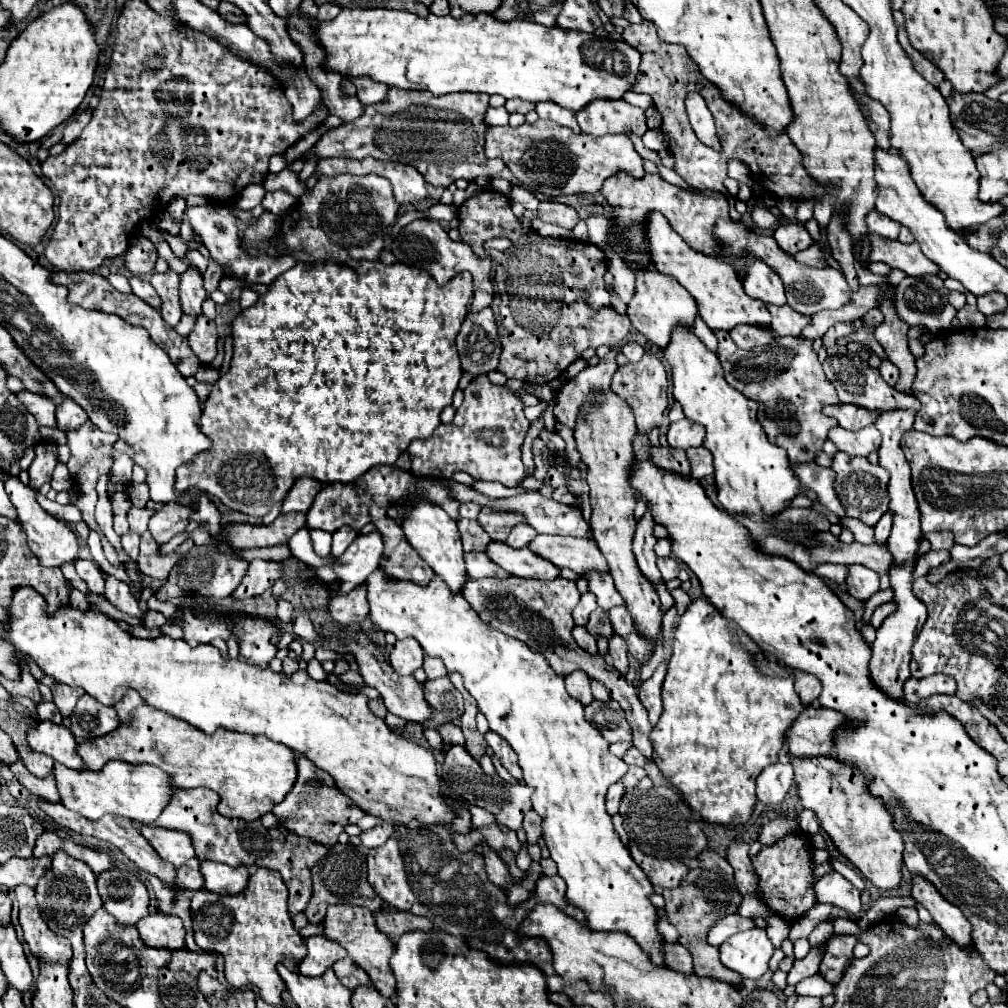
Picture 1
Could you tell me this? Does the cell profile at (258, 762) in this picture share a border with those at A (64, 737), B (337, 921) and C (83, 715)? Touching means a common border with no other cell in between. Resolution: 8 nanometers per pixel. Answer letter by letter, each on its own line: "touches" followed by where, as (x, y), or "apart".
A: touches (79, 755)
B: apart
C: touches (109, 732)

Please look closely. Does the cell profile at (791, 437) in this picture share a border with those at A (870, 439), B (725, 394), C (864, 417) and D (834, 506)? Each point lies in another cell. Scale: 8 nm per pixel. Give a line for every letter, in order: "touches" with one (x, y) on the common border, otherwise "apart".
A: touches (829, 430)
B: touches (757, 408)
C: touches (828, 415)
D: touches (801, 462)

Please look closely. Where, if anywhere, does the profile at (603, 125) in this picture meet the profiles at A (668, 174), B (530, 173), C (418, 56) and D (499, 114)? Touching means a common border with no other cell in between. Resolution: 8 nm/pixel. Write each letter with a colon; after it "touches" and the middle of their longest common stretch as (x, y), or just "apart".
A: apart
B: touches (601, 135)
C: touches (597, 100)
D: apart

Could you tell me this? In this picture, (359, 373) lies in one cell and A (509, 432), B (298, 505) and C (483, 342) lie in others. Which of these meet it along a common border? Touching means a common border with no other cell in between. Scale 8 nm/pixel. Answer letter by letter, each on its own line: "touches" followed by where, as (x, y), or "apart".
A: touches (425, 438)
B: touches (301, 476)
C: touches (455, 342)

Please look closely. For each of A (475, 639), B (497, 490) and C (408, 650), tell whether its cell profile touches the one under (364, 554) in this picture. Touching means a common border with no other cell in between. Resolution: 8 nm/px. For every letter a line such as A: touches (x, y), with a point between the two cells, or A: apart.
A: touches (370, 573)
B: apart
C: apart

